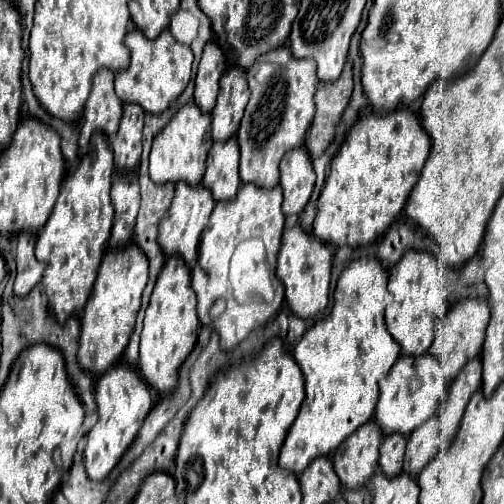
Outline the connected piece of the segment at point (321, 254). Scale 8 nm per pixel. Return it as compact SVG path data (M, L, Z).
M299 225L285 229L283 245L277 259L277 277L285 285L285 297L293 315L301 319L313 319L329 305L329 283L331 283L331 259L333 253L311 233L305 233Z

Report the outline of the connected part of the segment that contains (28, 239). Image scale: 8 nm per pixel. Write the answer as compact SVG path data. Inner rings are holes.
M19 233L17 237L17 279L15 279L15 295L27 297L29 291L43 277L43 263L35 259L35 233Z

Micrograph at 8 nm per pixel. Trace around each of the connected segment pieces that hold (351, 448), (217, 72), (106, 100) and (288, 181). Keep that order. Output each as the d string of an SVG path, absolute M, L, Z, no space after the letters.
M371 419L355 435L347 437L333 455L335 473L347 489L361 489L373 473L377 473L377 459L381 447L381 431Z
M209 41L205 45L197 79L195 79L195 103L201 107L203 113L209 113L215 107L217 93L219 93L219 79L225 71L227 63L223 57L223 51L215 41Z
M101 69L93 79L93 89L85 103L79 149L85 155L89 147L89 139L95 131L101 131L105 137L113 135L119 129L121 121L121 101L113 89L113 73L109 69Z
M305 147L289 151L281 161L281 187L285 193L283 213L299 215L303 213L313 187L315 187L315 171L311 155Z

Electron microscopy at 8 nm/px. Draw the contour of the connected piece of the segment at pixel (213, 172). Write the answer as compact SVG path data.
M231 137L225 143L213 143L207 157L207 169L203 177L203 187L207 187L215 201L235 199L241 179L239 179L239 145Z

